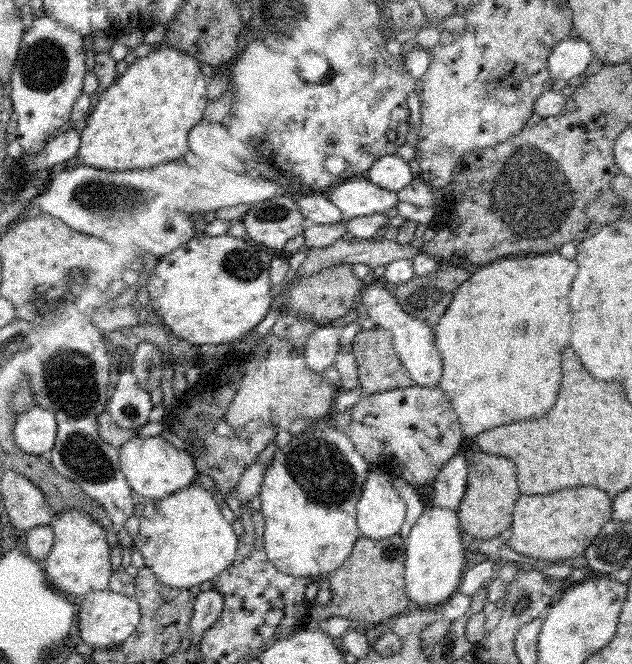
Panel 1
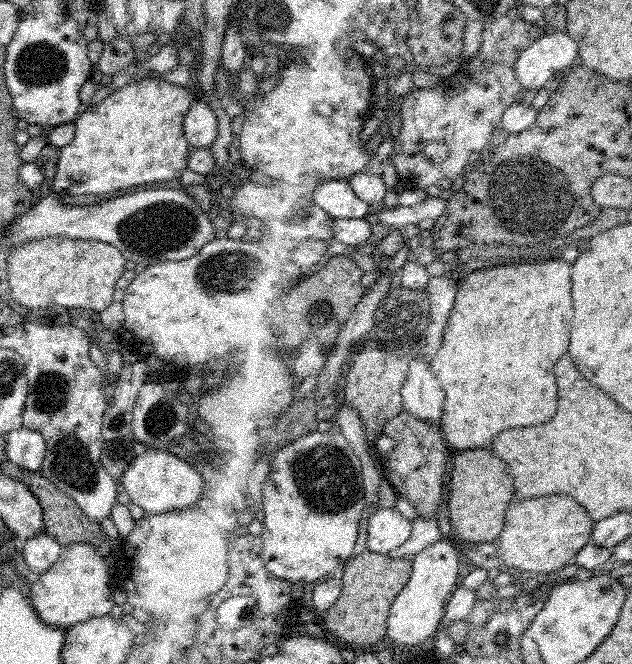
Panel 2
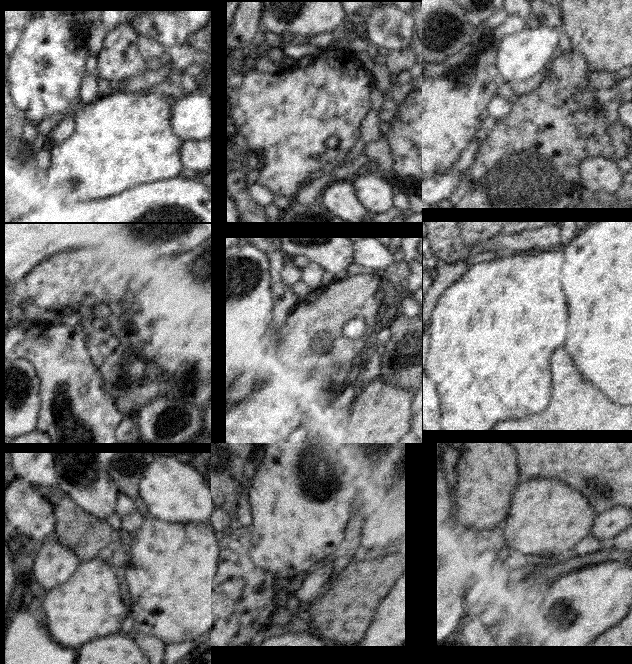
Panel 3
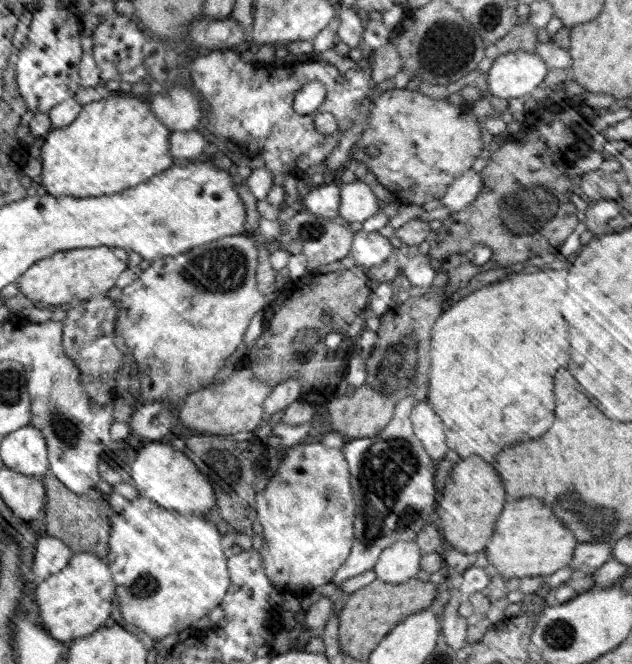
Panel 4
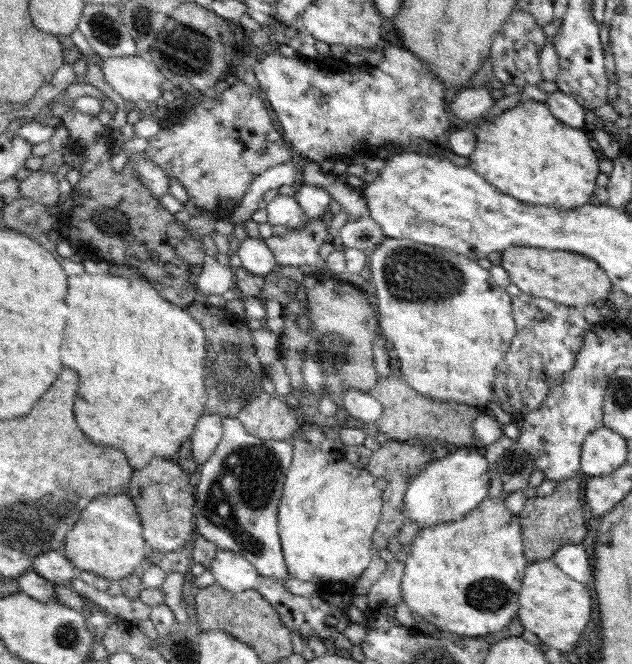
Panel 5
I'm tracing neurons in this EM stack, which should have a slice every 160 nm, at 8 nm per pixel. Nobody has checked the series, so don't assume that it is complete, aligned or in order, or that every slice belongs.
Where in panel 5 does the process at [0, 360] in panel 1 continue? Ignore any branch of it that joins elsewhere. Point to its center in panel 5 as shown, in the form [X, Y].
[623, 413]

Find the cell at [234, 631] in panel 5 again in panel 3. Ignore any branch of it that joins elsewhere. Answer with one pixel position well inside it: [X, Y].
[345, 612]

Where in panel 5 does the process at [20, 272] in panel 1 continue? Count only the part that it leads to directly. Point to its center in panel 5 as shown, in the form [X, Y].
[564, 277]

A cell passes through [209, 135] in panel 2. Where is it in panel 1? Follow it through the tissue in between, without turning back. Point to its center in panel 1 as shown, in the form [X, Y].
[211, 141]

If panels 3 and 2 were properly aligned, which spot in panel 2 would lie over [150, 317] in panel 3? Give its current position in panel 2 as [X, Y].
[138, 317]

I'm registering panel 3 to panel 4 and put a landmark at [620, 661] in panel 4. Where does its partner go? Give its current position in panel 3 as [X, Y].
[630, 638]

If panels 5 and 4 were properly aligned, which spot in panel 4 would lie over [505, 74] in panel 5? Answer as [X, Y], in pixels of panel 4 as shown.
[126, 74]

